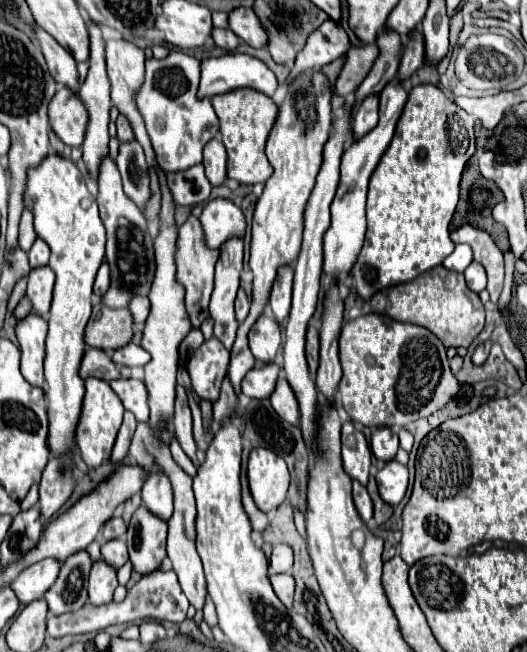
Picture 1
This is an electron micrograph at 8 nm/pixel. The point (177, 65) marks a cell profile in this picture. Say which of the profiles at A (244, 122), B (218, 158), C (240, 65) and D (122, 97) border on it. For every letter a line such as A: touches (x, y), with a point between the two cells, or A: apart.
A: touches (217, 117)
B: touches (204, 147)
C: touches (199, 83)
D: touches (142, 116)

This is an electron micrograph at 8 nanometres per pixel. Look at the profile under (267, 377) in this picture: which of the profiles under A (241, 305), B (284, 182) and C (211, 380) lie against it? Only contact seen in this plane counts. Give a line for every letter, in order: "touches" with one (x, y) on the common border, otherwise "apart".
A: apart
B: touches (244, 377)
C: apart

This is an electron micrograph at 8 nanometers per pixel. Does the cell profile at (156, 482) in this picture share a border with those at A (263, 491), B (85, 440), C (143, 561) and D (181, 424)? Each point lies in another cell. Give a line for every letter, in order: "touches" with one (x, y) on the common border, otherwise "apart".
A: apart
B: apart
C: touches (153, 513)
D: apart

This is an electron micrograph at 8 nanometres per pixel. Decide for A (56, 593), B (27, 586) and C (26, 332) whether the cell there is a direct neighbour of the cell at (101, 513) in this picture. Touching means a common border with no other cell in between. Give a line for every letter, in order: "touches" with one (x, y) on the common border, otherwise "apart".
A: touches (74, 554)
B: touches (44, 558)
C: apart

